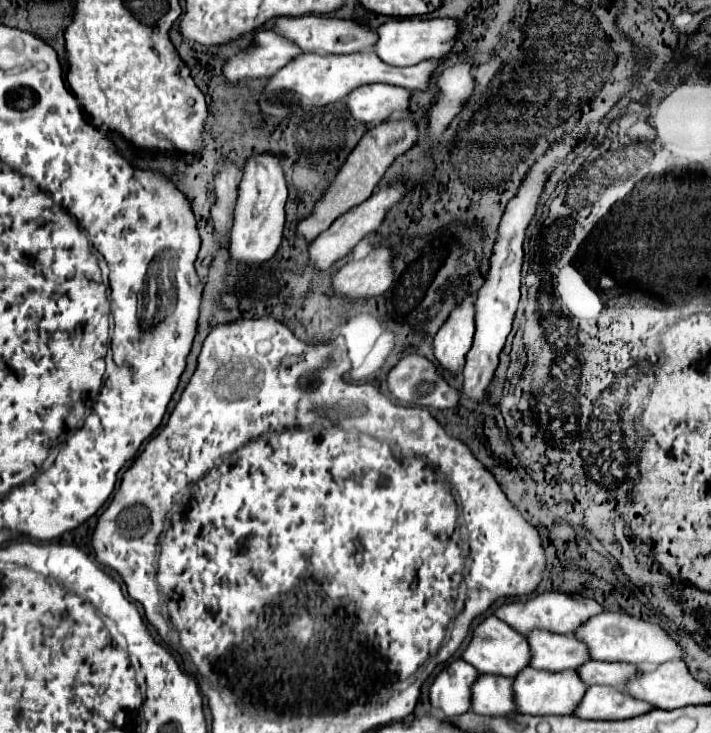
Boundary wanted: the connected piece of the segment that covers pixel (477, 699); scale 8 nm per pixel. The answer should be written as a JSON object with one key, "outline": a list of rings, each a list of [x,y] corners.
{"outline":[[[479,674],[471,686],[471,710],[485,716],[515,714],[513,704],[513,678],[503,678],[497,674]]]}

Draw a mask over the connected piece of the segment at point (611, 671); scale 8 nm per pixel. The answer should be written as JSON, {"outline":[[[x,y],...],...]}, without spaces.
{"outline":[[[589,660],[585,664],[581,664],[579,668],[575,668],[575,672],[579,674],[579,678],[587,684],[607,684],[607,686],[617,686],[623,688],[623,684],[635,676],[637,668],[631,664],[623,664],[623,662],[595,662]]]}

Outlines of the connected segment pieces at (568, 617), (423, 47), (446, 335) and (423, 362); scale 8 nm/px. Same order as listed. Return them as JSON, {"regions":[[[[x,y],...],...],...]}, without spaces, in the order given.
{"regions":[[[[543,592],[527,600],[509,600],[495,610],[495,616],[499,616],[499,620],[503,620],[505,624],[509,624],[513,630],[521,634],[535,628],[543,628],[557,634],[571,634],[577,626],[581,626],[585,620],[589,620],[591,616],[599,612],[603,612],[603,608],[595,600],[585,598],[581,594],[577,596],[577,594],[567,594],[567,592]]],[[[401,18],[401,20],[389,20],[377,28],[377,42],[371,46],[371,50],[387,64],[391,66],[413,66],[423,60],[437,60],[445,56],[455,40],[455,20],[451,18]]],[[[467,296],[461,306],[457,306],[447,322],[439,328],[439,332],[433,338],[433,354],[439,362],[439,366],[449,374],[457,376],[465,364],[465,356],[473,342],[475,332],[475,308],[473,298]]],[[[417,354],[405,356],[403,360],[399,360],[399,364],[395,368],[389,370],[389,374],[387,374],[387,388],[401,404],[407,404],[407,406],[423,406],[423,408],[445,410],[445,408],[455,406],[457,400],[459,400],[459,392],[455,388],[451,388],[441,378],[437,368],[427,358],[421,358]]]]}

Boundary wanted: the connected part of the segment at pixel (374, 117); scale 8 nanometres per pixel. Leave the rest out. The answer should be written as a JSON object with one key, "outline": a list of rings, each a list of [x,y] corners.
{"outline":[[[365,84],[347,96],[351,116],[365,124],[381,124],[391,112],[409,108],[409,90],[389,84]]]}

